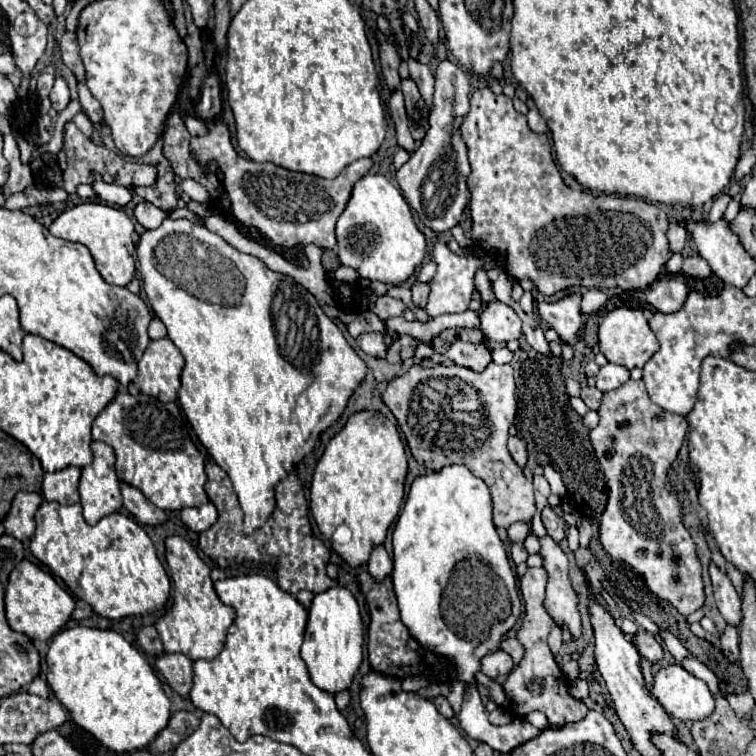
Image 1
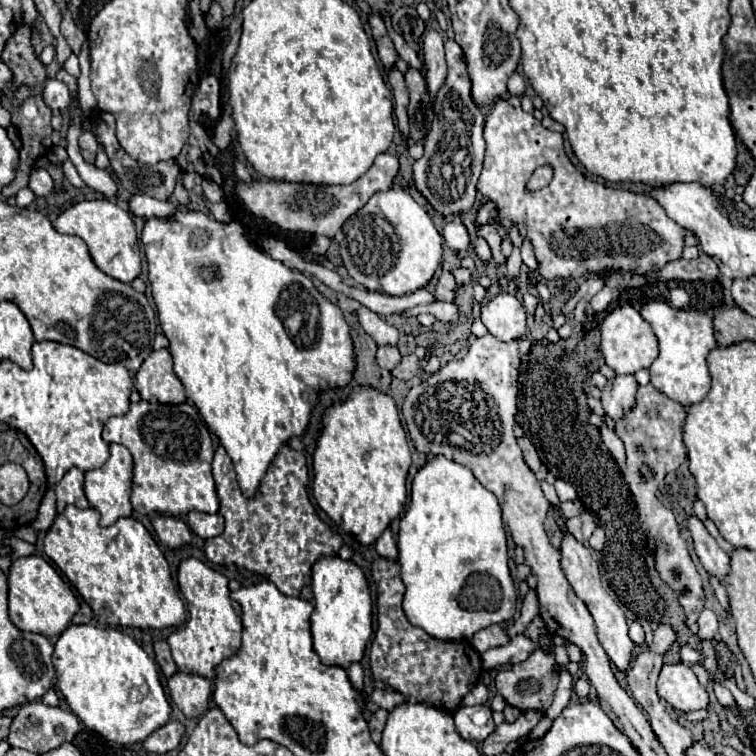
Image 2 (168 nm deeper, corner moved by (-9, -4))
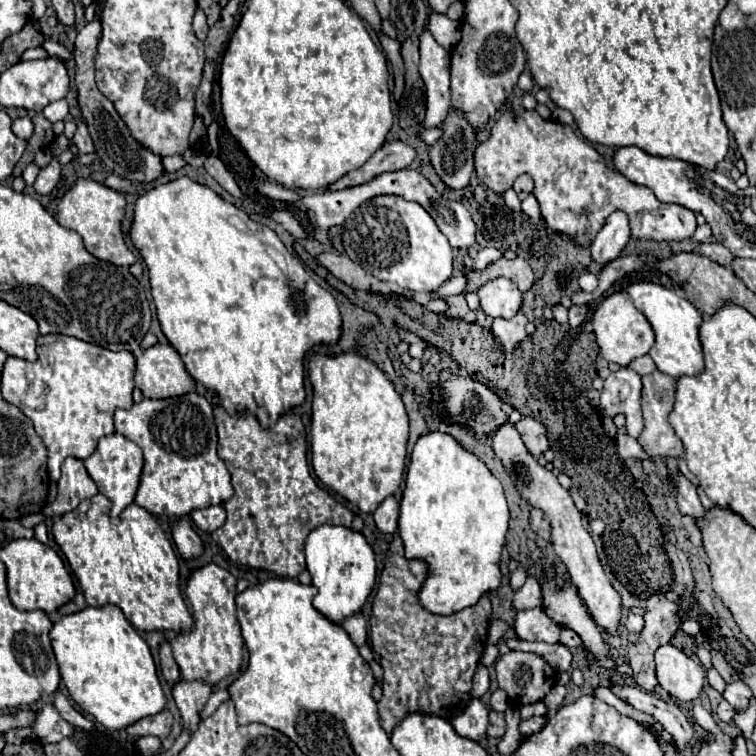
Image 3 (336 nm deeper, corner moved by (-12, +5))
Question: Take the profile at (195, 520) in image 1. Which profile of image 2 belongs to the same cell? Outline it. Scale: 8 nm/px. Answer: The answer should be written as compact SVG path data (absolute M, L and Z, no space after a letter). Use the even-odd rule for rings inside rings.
M189 512L187 514L187 524L199 538L219 536L225 528L225 522L223 522L221 514L203 514L203 512Z

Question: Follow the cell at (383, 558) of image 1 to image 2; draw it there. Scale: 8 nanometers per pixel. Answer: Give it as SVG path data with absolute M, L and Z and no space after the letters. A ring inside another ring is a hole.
M387 528L385 532L383 532L383 536L377 540L377 544L375 544L375 550L379 552L379 556L383 556L383 558L387 558L387 560L397 560L397 542L395 542L395 538L393 538L393 534L391 534L391 530Z

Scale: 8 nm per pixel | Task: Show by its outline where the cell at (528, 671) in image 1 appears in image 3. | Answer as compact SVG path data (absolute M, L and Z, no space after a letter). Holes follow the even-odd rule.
M508 651L496 659L496 681L512 705L544 699L554 687L554 669L536 653Z

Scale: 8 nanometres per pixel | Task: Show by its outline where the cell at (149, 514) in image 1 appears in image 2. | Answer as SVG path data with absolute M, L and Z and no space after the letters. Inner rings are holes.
M157 516L151 520L159 540L169 548L179 548L181 544L187 544L191 540L189 526L175 516Z

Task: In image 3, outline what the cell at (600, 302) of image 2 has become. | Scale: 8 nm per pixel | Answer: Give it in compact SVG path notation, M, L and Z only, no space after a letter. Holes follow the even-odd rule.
M582 273L582 275L578 277L578 285L580 285L580 289L584 289L584 291L594 291L596 285L598 285L598 277L596 277L594 273Z

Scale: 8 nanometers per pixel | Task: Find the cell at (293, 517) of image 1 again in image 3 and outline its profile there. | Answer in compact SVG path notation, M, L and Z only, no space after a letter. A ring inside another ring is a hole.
M212 395L210 401L214 407L214 423L218 427L218 457L226 463L234 485L234 495L228 499L228 503L224 503L224 509L228 513L226 523L212 533L212 539L234 563L244 565L246 561L254 569L266 569L276 573L278 577L296 579L306 569L304 539L308 537L308 533L316 529L316 525L324 523L350 527L354 515L312 479L306 459L306 433L300 419L286 419L286 415L282 415L274 427L262 427L258 419L248 411L236 415L226 413L218 395Z

